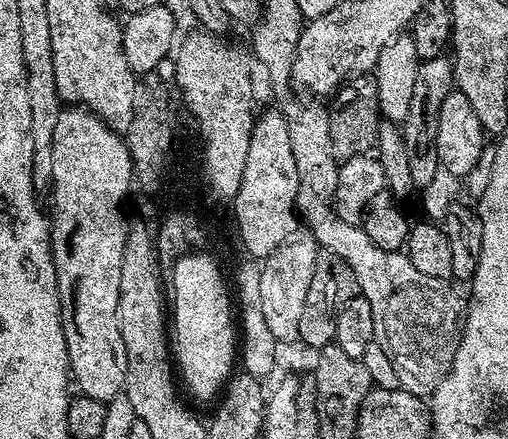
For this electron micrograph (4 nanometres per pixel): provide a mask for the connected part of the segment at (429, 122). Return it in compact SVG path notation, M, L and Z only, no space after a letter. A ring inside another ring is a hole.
M448 54L434 59L422 59L419 74L415 76L415 94L411 97L411 109L403 124L403 134L407 145L407 162L411 168L414 188L423 189L431 185L431 180L439 169L437 162L437 130L439 129L439 109L443 101L454 90L454 62Z

